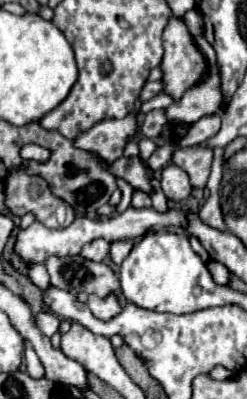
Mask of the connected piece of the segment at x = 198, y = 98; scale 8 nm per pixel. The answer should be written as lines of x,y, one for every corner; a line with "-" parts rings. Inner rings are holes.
218,64
210,66
210,78
196,88
188,90
178,104
170,104
164,112
170,122
192,124
202,116
216,114
222,108
222,90
220,90
220,70

